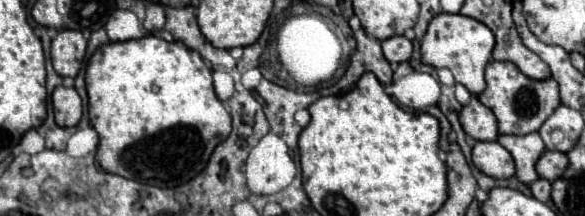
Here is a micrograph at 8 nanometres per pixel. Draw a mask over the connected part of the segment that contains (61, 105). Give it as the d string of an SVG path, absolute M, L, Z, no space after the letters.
M59 85L53 91L53 113L55 113L55 123L59 127L75 127L83 115L83 105L81 105L81 97L77 95L77 91L71 87L63 87Z

